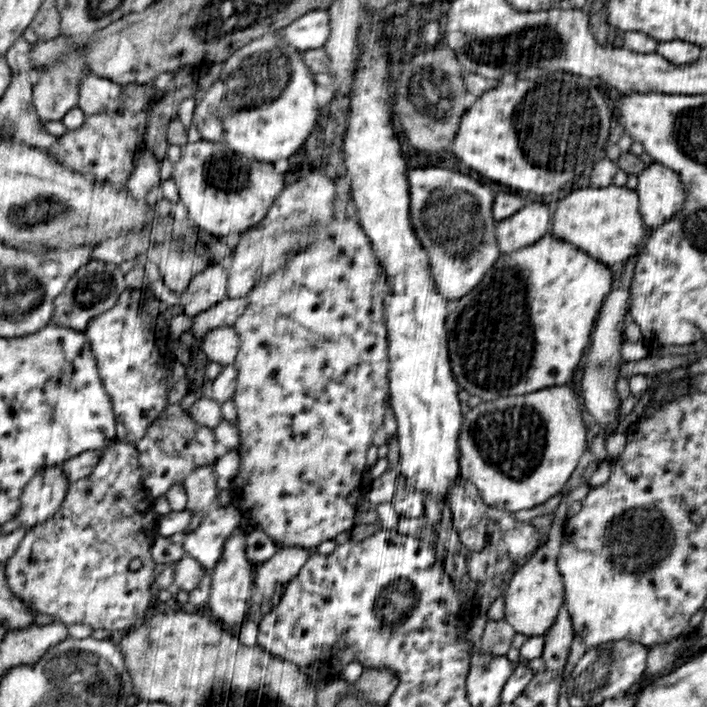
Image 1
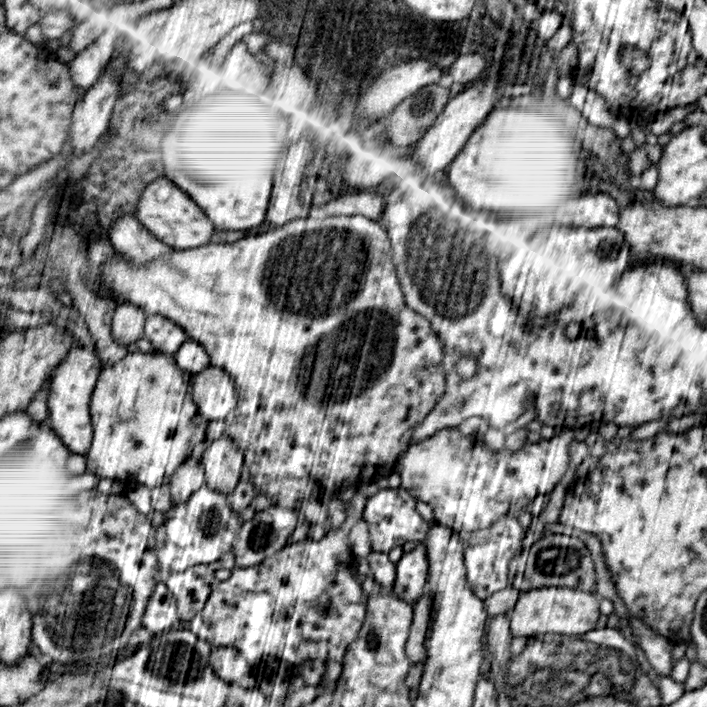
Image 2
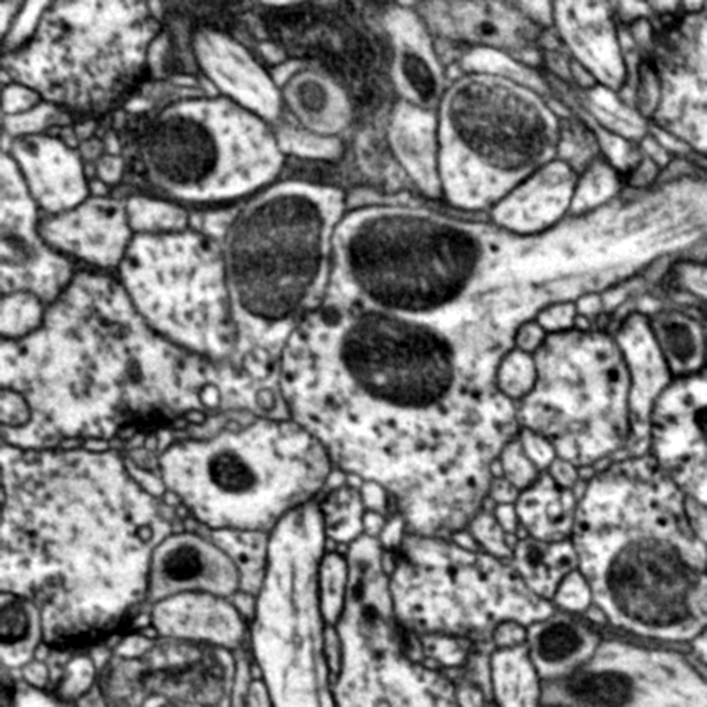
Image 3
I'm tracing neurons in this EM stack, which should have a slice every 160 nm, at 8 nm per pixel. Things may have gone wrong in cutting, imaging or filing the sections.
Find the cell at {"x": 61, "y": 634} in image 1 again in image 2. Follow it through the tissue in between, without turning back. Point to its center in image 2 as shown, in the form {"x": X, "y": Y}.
{"x": 4, "y": 686}

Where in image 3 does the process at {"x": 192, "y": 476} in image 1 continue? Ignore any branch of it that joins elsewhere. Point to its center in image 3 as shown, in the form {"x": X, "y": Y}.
{"x": 519, "y": 470}

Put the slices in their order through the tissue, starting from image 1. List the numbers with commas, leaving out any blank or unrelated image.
1, 3, 2

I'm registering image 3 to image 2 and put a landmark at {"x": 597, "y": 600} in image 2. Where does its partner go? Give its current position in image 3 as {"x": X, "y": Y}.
{"x": 141, "y": 603}

